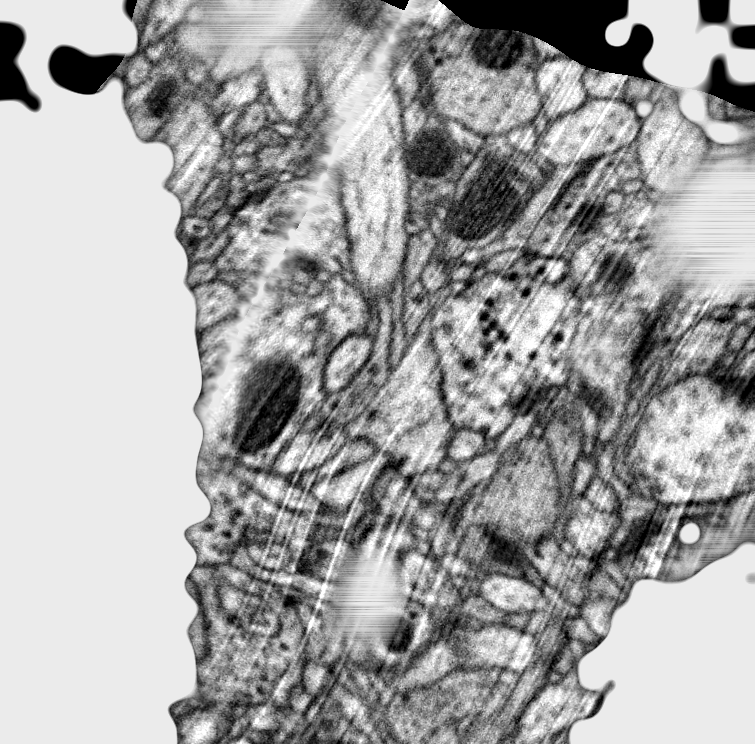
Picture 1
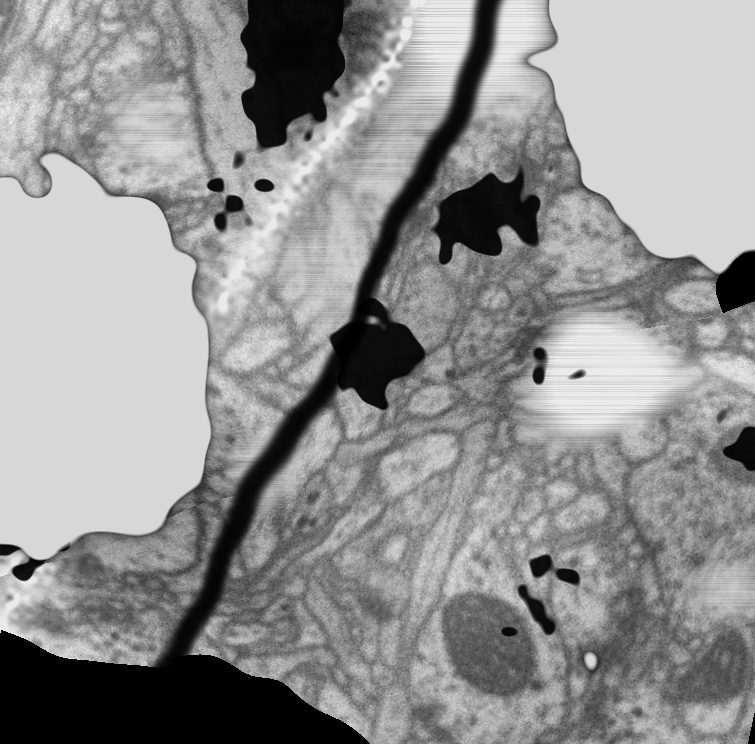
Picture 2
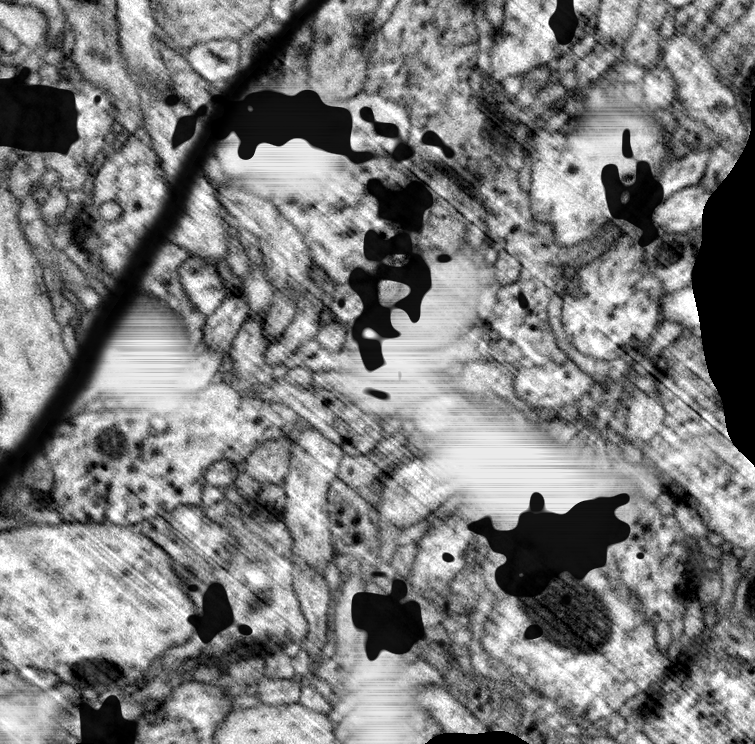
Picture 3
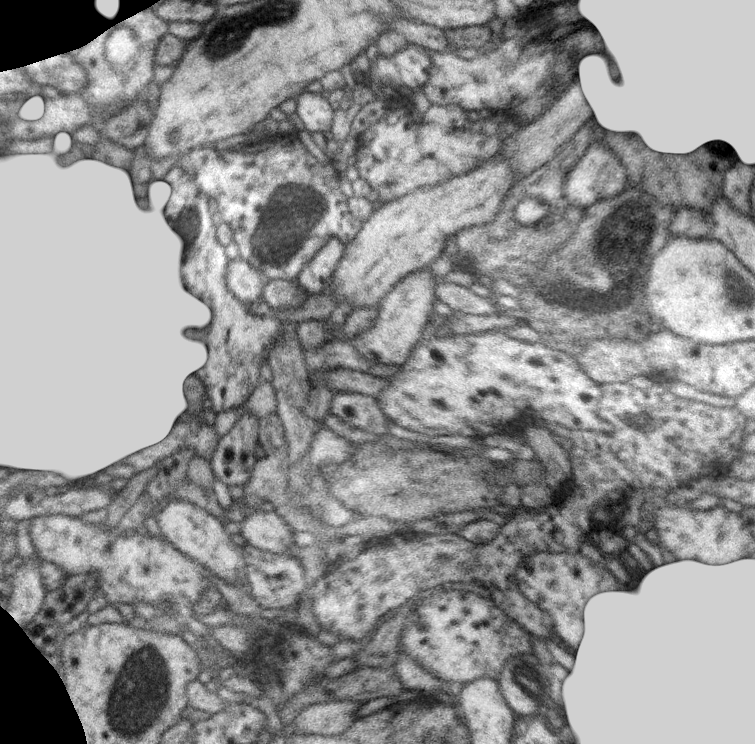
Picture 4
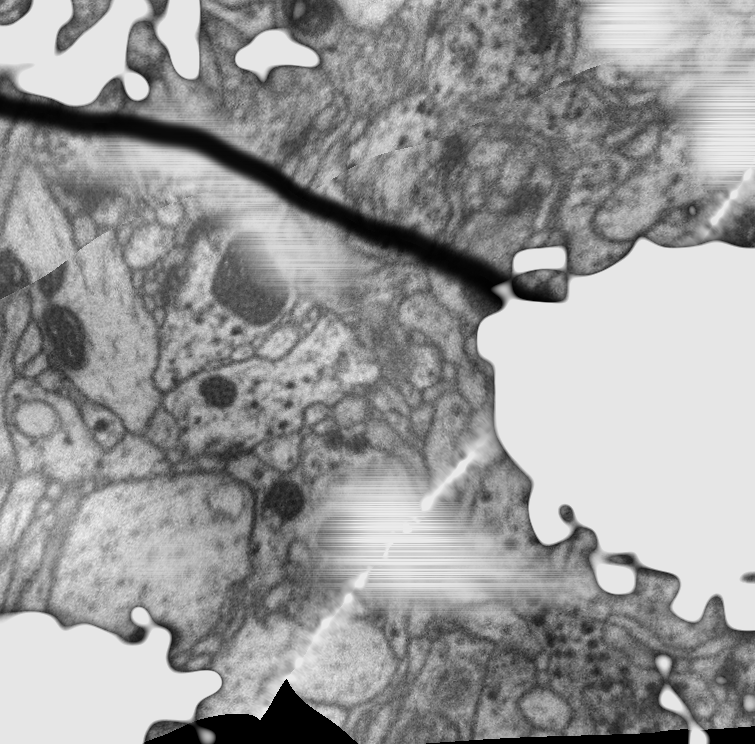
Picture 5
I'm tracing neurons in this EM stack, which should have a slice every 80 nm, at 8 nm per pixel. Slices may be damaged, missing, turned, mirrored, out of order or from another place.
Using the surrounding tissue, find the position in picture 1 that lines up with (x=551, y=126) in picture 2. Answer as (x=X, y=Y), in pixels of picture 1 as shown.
(x=682, y=302)

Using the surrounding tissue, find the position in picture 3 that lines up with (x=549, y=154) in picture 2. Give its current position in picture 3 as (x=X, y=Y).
(x=502, y=109)

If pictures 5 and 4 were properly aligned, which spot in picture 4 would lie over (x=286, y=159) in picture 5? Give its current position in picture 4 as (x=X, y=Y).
(x=463, y=275)

